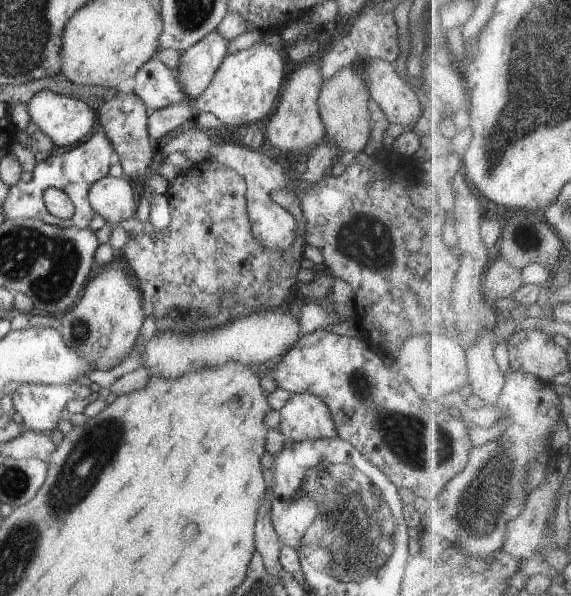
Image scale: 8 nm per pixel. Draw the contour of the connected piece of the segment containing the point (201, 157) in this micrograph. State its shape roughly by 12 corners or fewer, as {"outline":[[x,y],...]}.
{"outline":[[190,122],[189,129],[158,146],[165,159],[180,152],[194,165],[209,160],[208,131]]}

